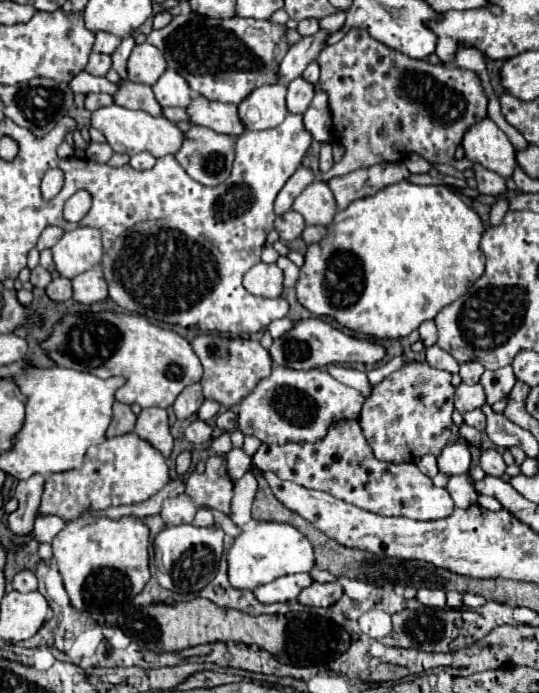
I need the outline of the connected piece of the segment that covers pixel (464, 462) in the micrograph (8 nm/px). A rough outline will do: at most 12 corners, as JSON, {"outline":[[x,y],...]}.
{"outline":[[448,444],[438,454],[446,476],[470,478],[470,450]]}

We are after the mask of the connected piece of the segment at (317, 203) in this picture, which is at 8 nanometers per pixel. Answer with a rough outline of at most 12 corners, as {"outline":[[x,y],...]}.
{"outline":[[312,182],[292,208],[306,224],[328,226],[338,212],[326,182]]}

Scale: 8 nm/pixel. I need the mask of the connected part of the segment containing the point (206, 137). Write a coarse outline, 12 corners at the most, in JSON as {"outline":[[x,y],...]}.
{"outline":[[192,124],[174,158],[204,186],[232,172],[234,136]]}

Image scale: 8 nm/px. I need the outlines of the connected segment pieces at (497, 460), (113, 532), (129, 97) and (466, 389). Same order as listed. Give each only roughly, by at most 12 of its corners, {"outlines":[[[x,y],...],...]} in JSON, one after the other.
{"outlines":[[[496,450],[480,452],[480,466],[490,476],[502,476],[506,464]],[[134,516],[70,520],[52,548],[72,606],[106,614],[150,580]],[[120,80],[114,102],[130,110],[162,116],[152,88]],[[460,384],[454,406],[464,414],[486,404],[482,384]]]}

